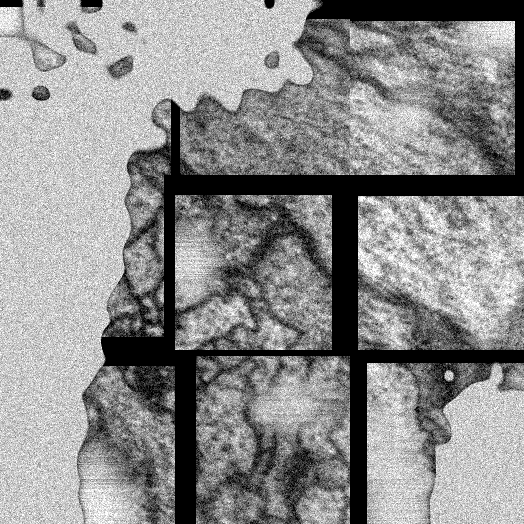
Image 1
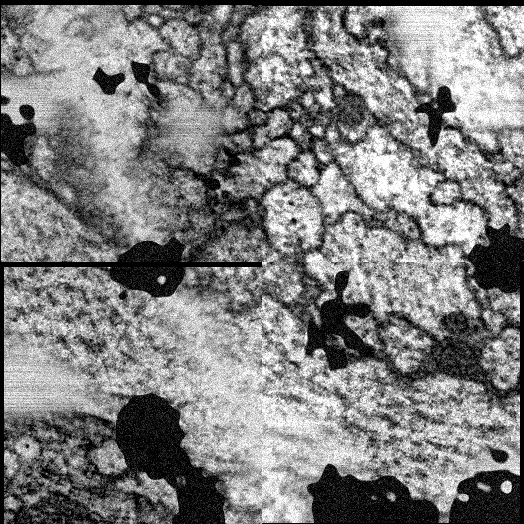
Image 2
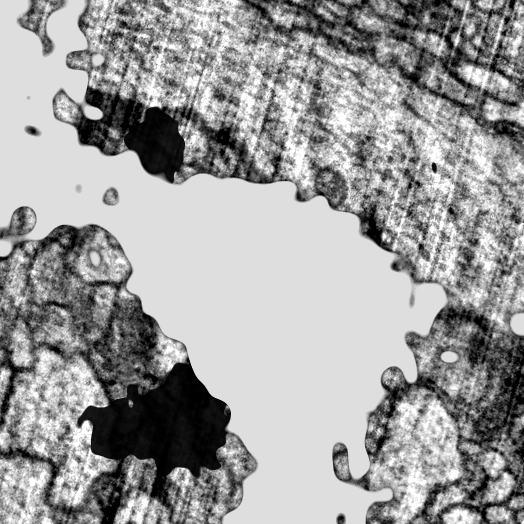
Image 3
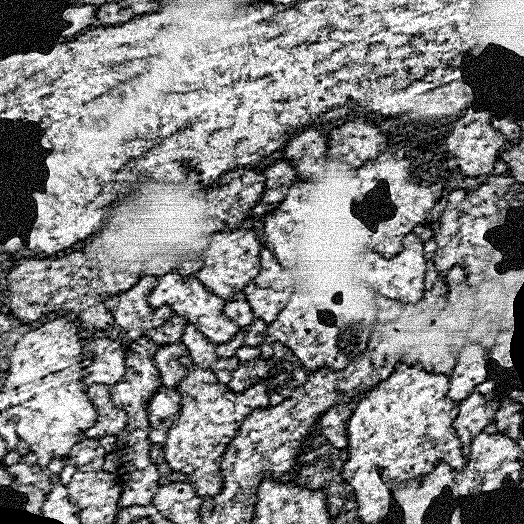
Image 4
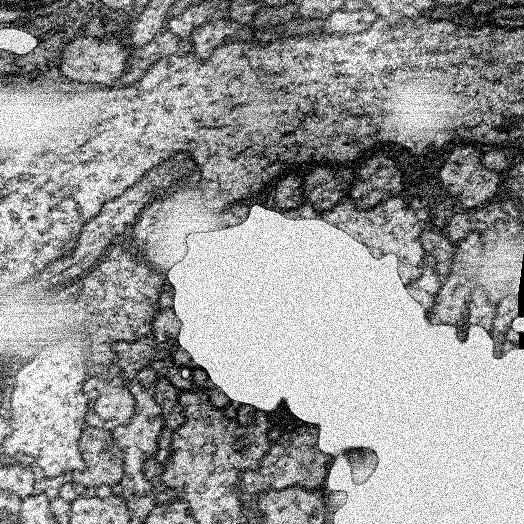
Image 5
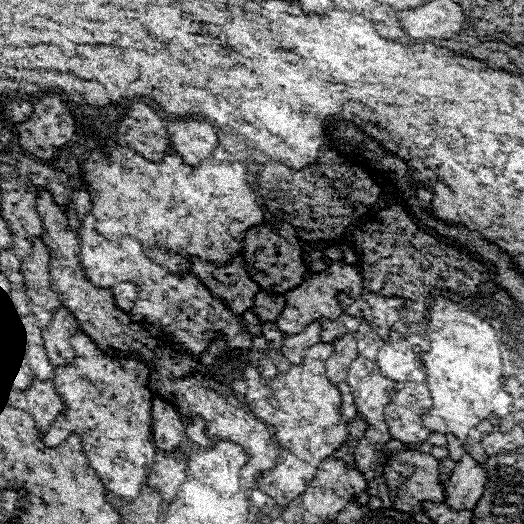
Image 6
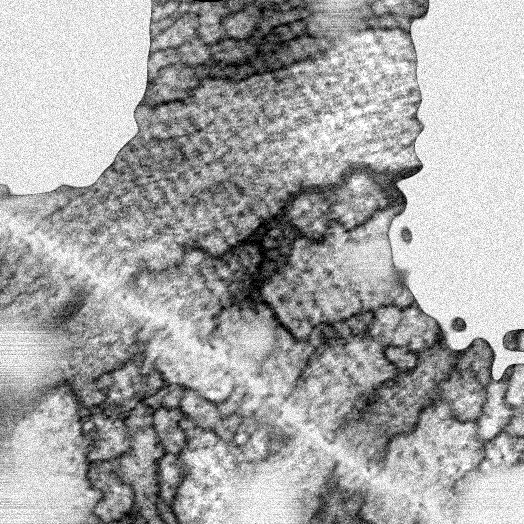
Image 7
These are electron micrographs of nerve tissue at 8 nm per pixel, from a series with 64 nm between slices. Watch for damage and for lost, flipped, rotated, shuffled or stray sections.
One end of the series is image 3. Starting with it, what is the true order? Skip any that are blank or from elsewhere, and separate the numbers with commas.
3, 4, 1, 7, 2, 6, 5

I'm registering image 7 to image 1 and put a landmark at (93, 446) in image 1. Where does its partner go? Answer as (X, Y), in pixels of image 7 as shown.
(337, 495)

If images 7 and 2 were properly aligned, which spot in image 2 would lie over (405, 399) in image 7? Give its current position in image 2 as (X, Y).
(449, 151)

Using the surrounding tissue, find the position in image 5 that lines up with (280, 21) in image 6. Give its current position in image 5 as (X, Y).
(236, 66)

